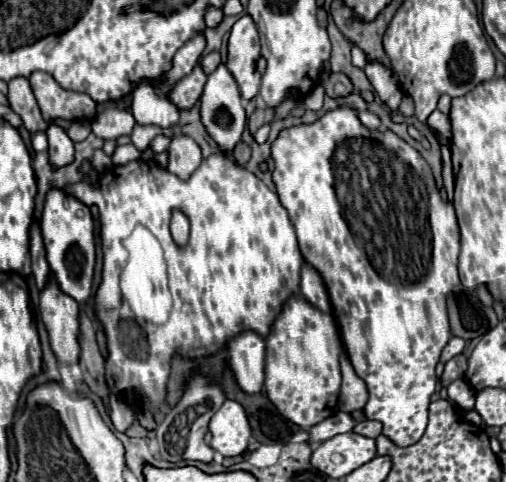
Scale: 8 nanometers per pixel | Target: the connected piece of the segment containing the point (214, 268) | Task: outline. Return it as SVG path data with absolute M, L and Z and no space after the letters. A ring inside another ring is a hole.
M222 151L204 159L198 171L188 181L178 179L176 175L162 169L154 161L138 159L120 167L112 167L100 177L98 185L88 185L84 181L78 185L66 185L66 191L76 195L86 205L96 205L102 221L103 266L100 287L94 297L94 303L96 303L96 319L102 325L108 341L106 385L112 393L138 389L154 405L164 405L166 383L170 377L170 359L174 351L200 359L220 351L220 347L226 343L228 337L234 337L244 329L252 329L258 331L262 337L268 337L272 323L276 321L276 315L280 315L286 299L290 299L292 295L300 295L302 253L298 249L296 233L286 209L280 205L278 195L274 191L270 191L254 173L234 163ZM174 209L180 209L190 221L190 241L186 247L178 247L170 235L170 217ZM136 225L146 225L164 249L168 279L166 283L168 291L172 293L172 307L166 323L152 323L136 317L127 302L122 302L120 306L120 300L125 301L120 289L120 273L128 259L128 252L122 245L122 239L128 237L132 233L132 227Z

